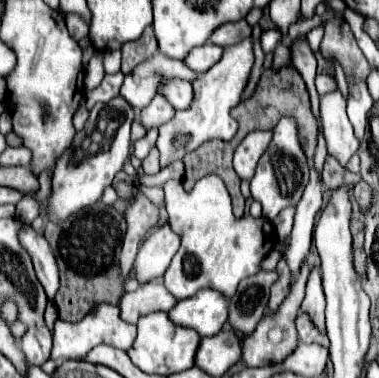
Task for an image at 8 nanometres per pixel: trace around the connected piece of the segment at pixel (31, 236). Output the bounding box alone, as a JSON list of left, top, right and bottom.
[20,225,60,301]

